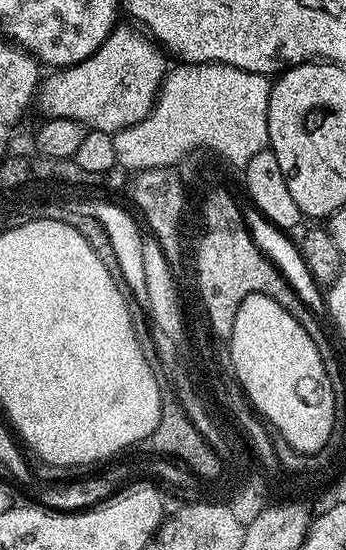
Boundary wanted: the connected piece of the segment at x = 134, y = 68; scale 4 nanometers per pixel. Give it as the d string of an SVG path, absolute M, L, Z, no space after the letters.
M132 24L127 25L117 25L108 35L108 39L85 62L80 62L77 66L57 69L49 73L52 74L49 78L47 75L41 81L38 87L38 106L40 102L40 110L44 116L69 118L75 122L83 122L85 127L115 135L127 126L137 126L143 118L151 114L166 77L166 69L164 70L166 54L143 29Z

